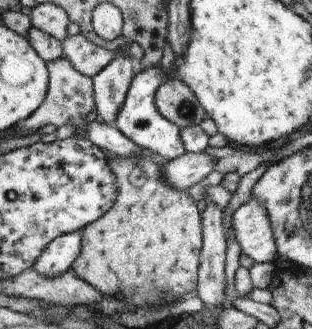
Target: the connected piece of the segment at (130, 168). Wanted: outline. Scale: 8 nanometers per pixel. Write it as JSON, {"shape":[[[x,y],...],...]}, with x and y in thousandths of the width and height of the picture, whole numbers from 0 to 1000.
{"shape":[[[458,456],[433,480],[362,477],[340,483],[369,547],[369,608],[311,669],[256,702],[253,772],[228,799],[234,833],[304,875],[324,900],[388,906],[433,942],[497,936],[580,915],[625,888],[631,812],[644,760],[644,669],[628,611],[593,578],[535,565],[516,541],[513,489],[490,465]]]}

